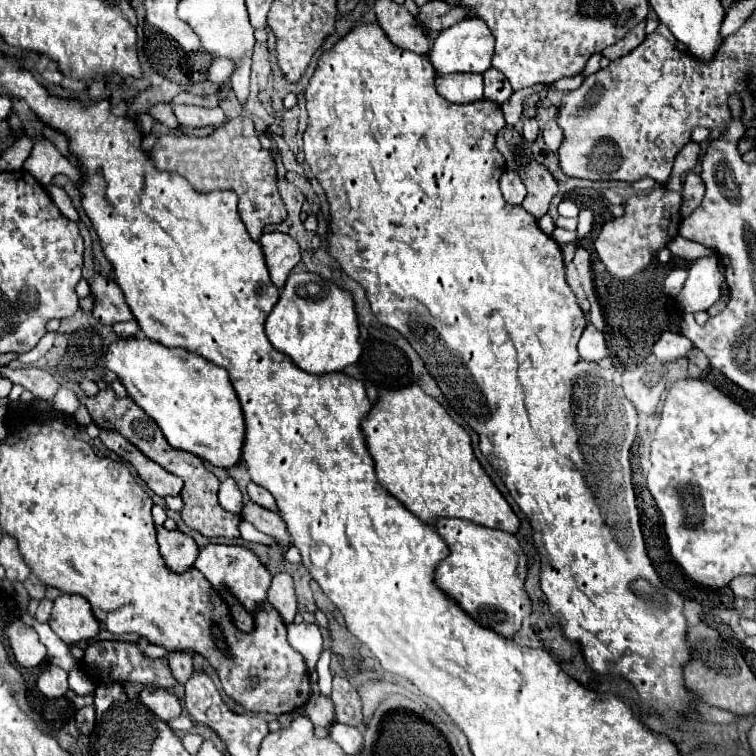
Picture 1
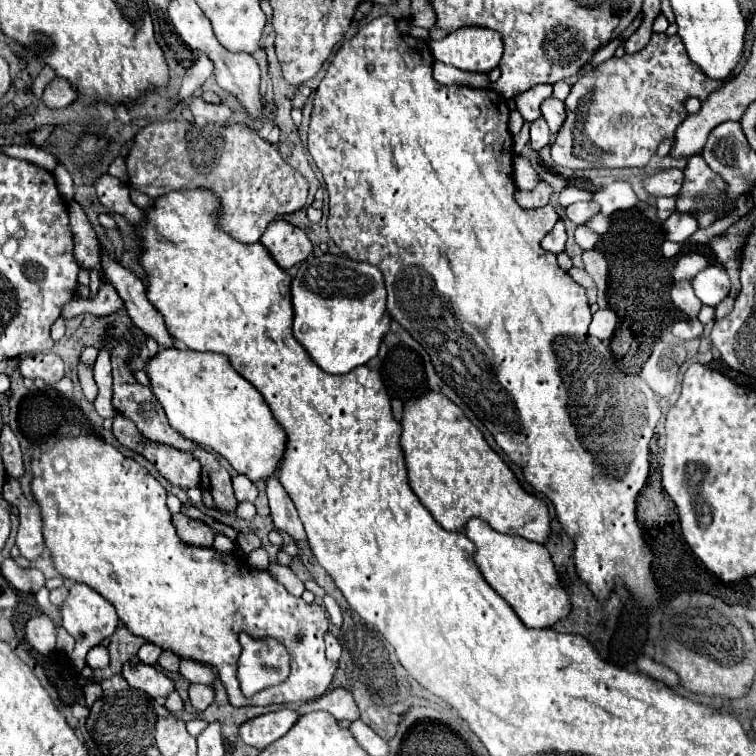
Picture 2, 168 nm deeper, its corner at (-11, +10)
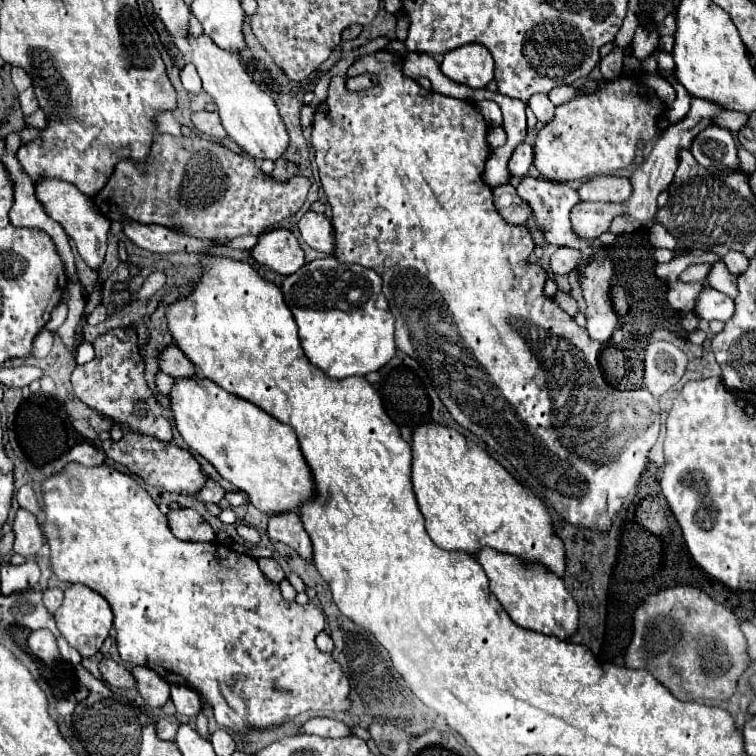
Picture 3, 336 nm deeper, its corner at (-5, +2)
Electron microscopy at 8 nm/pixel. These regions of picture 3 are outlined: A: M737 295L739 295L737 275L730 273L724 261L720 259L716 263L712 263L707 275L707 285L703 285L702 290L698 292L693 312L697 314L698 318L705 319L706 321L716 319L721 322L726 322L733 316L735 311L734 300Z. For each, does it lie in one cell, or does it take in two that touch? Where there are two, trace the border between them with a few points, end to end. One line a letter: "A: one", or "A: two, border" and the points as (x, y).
A: two, border (707, 285), (709, 284), (727, 294), (733, 300)

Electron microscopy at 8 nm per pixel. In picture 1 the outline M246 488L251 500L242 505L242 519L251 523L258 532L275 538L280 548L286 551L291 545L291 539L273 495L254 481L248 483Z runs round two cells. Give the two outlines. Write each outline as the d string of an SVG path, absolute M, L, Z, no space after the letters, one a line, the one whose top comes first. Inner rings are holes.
M254 481L248 483L246 488L252 501L255 501L255 503L260 504L265 508L277 510L276 501L267 489L260 487L260 485L258 485L258 483L254 483Z
M247 501L242 505L240 511L242 519L248 521L261 533L270 535L279 543L280 548L286 551L291 545L291 539L287 532L285 520L281 518L278 510L272 508L265 508L255 501Z

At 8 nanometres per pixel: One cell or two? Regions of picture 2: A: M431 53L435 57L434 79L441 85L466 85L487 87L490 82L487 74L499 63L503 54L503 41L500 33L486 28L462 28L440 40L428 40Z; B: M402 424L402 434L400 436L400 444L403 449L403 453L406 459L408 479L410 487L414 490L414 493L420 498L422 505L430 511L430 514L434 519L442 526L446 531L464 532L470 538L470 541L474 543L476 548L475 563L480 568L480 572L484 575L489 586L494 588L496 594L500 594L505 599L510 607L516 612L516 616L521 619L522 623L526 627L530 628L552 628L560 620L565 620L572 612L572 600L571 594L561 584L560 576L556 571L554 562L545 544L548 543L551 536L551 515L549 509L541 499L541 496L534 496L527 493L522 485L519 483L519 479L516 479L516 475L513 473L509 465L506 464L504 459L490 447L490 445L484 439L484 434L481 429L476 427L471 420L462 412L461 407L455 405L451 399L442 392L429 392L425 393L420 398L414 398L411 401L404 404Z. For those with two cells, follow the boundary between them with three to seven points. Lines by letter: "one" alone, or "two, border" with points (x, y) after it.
A: two, border (436, 61), (439, 60), (450, 64), (461, 71), (473, 74), (486, 74)
B: two, border (464, 531), (465, 525), (473, 517), (477, 517), (498, 533), (516, 534), (544, 545)

